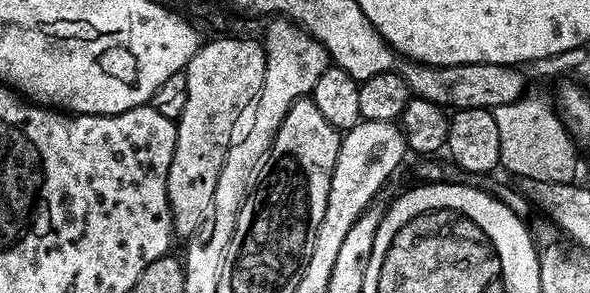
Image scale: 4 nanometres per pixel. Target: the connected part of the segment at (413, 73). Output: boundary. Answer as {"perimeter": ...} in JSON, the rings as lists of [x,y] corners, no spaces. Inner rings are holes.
{"perimeter":[[[405,60],[404,66],[398,69],[401,77],[406,79],[409,90],[415,96],[426,99],[435,105],[442,105],[449,110],[457,109],[496,109],[502,103],[514,103],[525,96],[526,78],[519,68],[510,65],[495,65],[494,63],[466,63],[465,65],[423,65],[421,61]]]}

